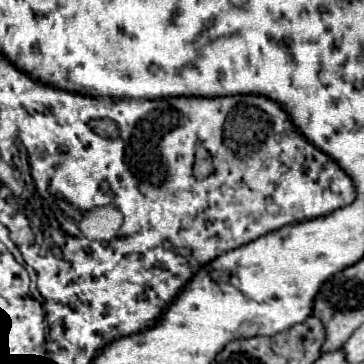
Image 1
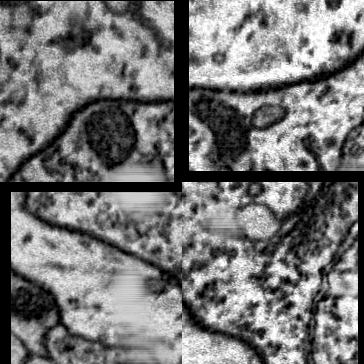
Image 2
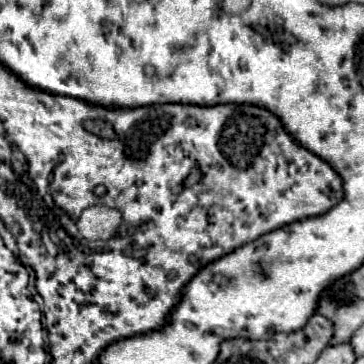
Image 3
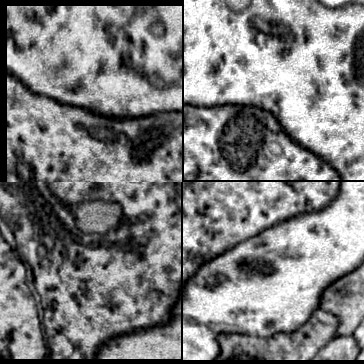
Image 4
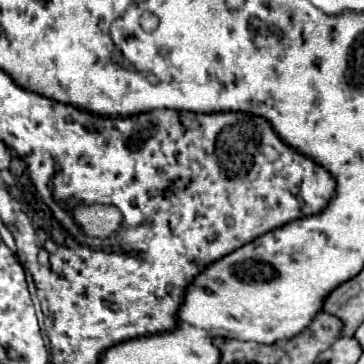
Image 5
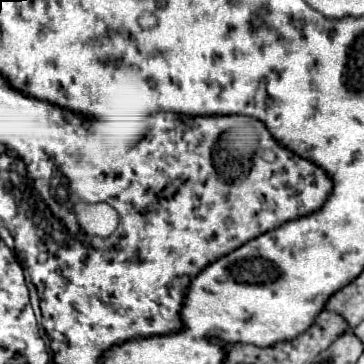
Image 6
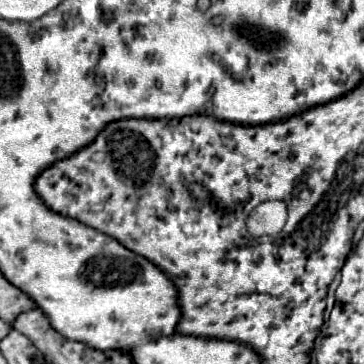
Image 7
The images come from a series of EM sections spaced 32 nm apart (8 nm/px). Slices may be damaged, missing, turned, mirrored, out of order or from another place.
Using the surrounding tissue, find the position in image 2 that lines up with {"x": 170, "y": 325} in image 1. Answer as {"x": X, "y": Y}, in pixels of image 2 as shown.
{"x": 186, "y": 324}

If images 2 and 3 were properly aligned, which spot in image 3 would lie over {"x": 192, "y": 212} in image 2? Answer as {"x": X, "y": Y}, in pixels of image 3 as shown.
{"x": 164, "y": 213}

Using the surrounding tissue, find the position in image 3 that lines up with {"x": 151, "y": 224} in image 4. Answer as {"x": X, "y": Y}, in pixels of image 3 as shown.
{"x": 153, "y": 229}

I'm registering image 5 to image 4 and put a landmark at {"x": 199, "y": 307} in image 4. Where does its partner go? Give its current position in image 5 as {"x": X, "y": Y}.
{"x": 199, "y": 311}

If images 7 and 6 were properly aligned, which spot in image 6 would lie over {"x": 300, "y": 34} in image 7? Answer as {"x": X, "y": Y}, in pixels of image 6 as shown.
{"x": 63, "y": 34}

